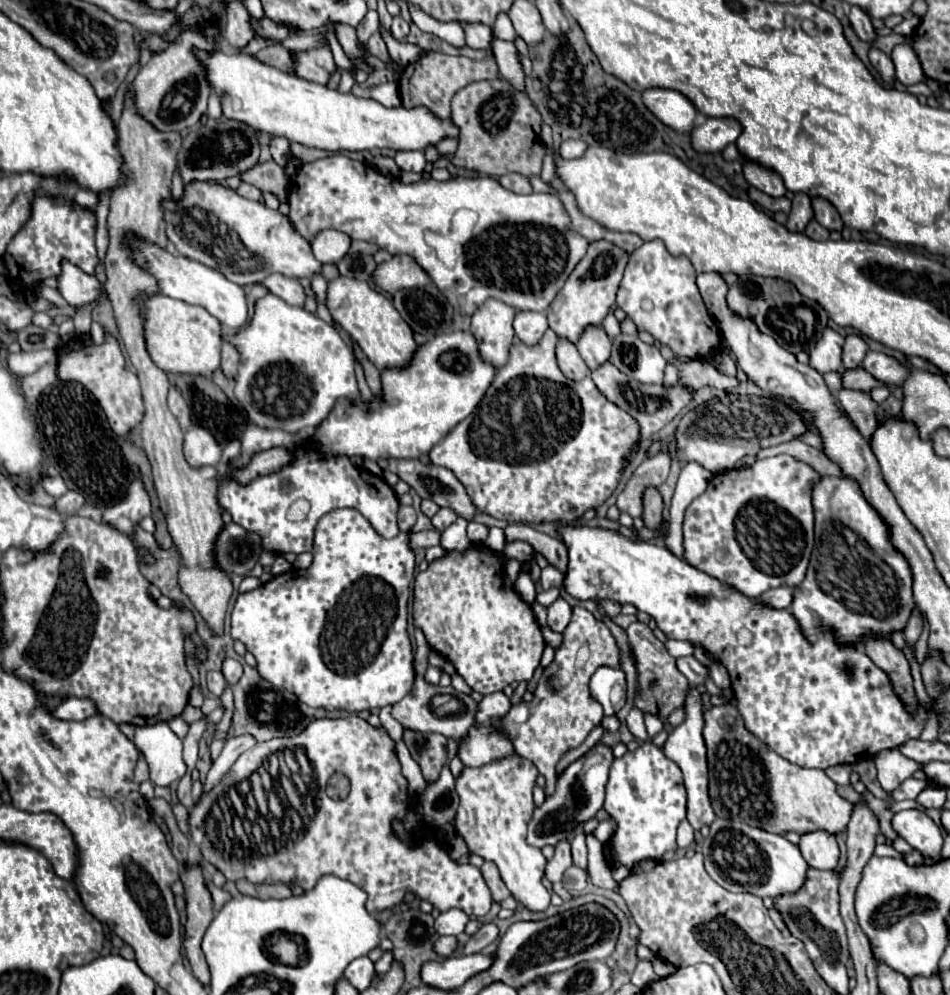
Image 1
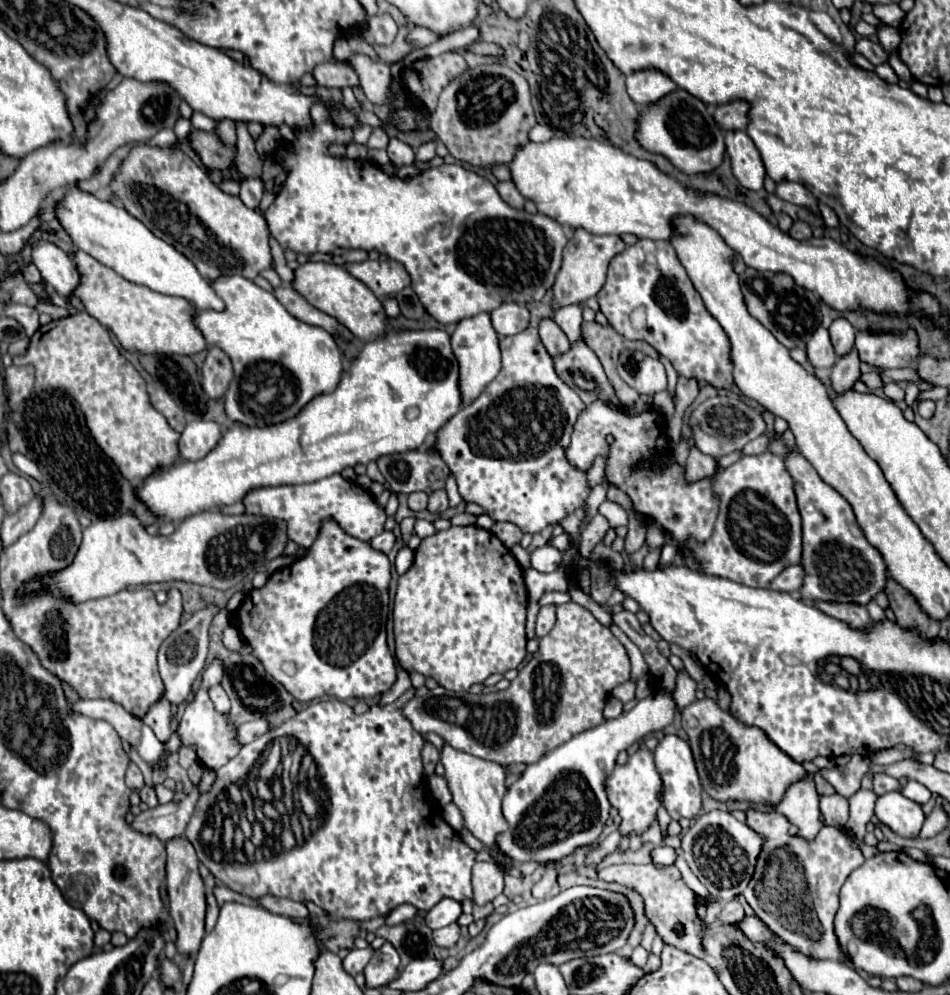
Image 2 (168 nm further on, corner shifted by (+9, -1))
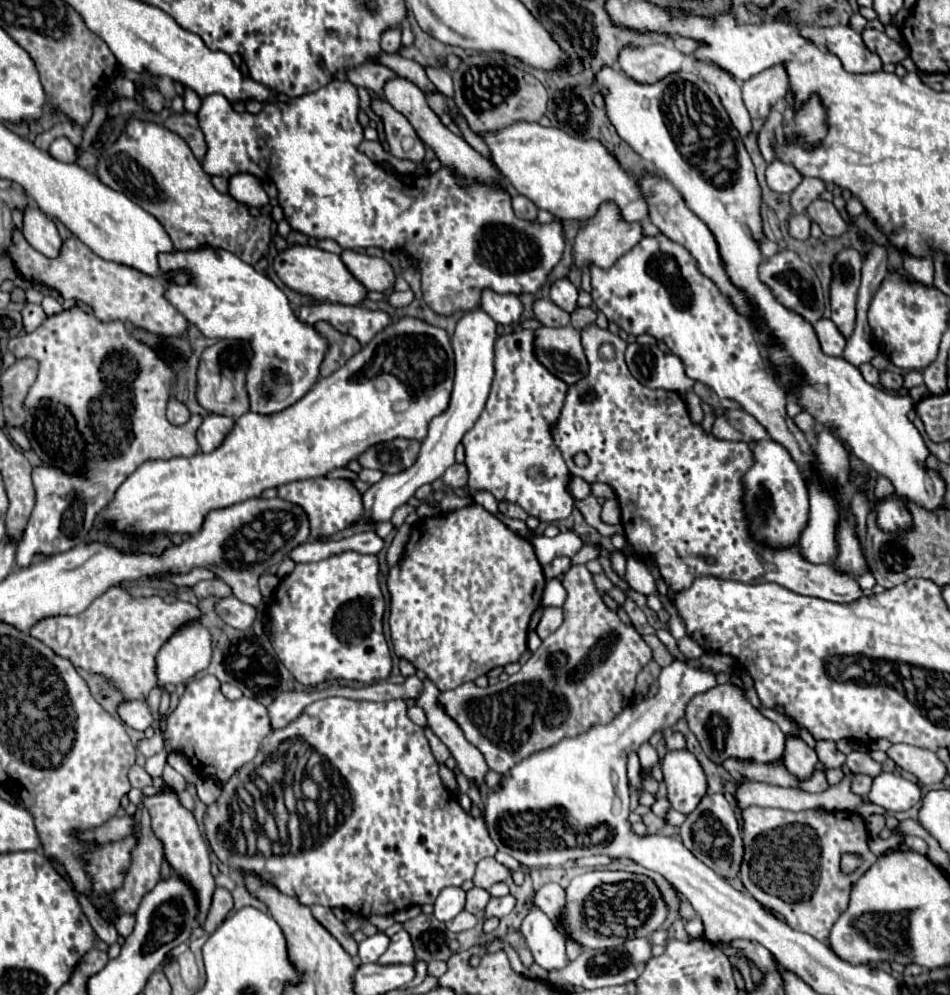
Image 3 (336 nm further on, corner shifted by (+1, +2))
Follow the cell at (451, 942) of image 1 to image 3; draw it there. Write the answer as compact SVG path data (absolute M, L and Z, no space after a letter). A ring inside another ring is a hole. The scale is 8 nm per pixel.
M462 911L460 915L456 915L456 917L454 917L452 921L448 921L446 925L448 925L448 931L452 931L452 933L462 933L462 931L472 929L472 927L476 925L476 917L474 917L472 913L468 913L468 911Z

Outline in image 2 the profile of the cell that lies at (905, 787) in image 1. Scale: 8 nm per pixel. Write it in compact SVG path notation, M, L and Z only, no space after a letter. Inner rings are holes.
M874 774L874 792L880 796L884 792L892 792L892 790L900 790L900 784L896 778L886 776L886 774Z

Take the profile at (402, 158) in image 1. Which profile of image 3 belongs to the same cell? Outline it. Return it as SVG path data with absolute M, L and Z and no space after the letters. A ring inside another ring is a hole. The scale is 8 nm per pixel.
M374 101L372 109L382 117L384 127L386 127L386 141L390 145L390 153L398 159L410 159L414 163L424 161L424 143L420 141L420 137L416 135L416 131L412 129L412 125L408 123L408 119L404 115L400 115L398 111L392 109L390 103L382 101Z

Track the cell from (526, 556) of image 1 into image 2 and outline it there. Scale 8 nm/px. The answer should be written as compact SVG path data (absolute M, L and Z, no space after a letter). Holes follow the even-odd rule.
M494 522L490 532L494 532L506 548L512 548L522 538L522 530L514 522Z

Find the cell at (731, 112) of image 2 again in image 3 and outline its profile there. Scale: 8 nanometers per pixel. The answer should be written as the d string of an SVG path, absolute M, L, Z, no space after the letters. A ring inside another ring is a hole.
M774 65L742 83L742 99L752 119L766 119L770 109L788 93L788 77L782 65Z

